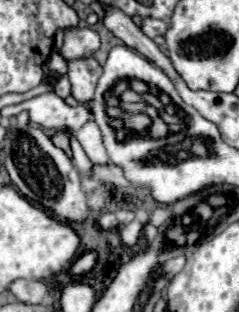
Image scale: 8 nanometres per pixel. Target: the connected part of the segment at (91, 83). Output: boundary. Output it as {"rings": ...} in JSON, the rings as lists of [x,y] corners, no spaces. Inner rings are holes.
{"rings":[[[94,57],[68,63],[68,79],[72,85],[72,97],[86,109],[92,109],[92,97],[102,67]]]}

